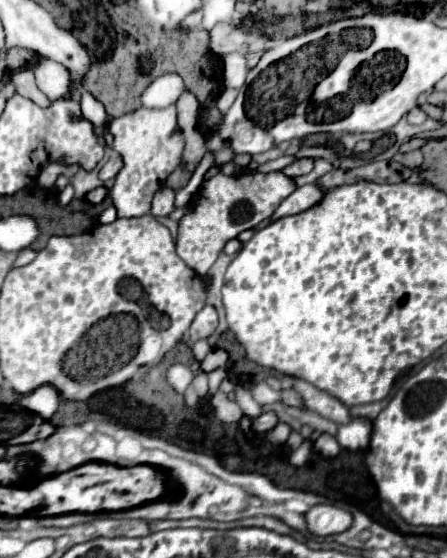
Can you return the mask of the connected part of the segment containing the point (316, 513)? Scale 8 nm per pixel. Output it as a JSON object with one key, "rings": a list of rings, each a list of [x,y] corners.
{"rings":[[[316,505],[306,515],[310,533],[314,535],[336,535],[352,527],[352,513],[336,505]]]}

